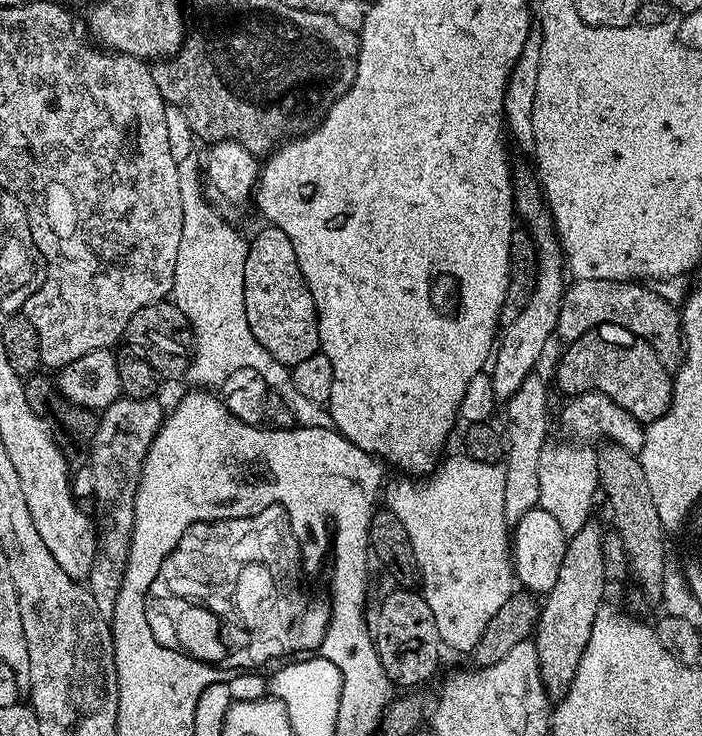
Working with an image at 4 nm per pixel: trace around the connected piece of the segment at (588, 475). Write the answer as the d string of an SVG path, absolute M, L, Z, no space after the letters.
M549 443L540 455L538 466L538 490L540 491L539 507L546 510L546 514L560 523L562 530L569 538L582 526L589 523L592 503L596 500L596 492L601 491L600 475L596 452L593 449L579 448L576 444Z

